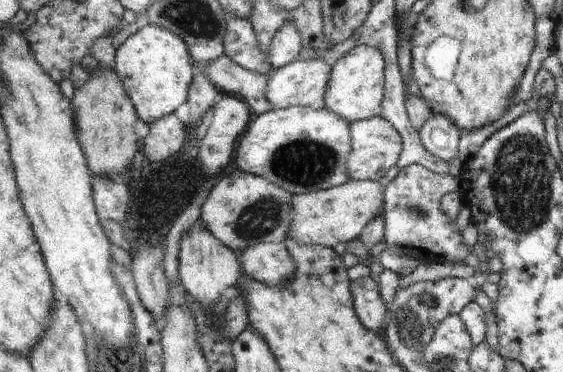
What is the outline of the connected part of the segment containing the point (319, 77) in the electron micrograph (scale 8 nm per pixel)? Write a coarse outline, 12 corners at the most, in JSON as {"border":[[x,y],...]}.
{"border":[[318,58],[274,69],[273,110],[325,108],[331,70]]}

